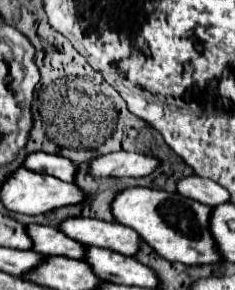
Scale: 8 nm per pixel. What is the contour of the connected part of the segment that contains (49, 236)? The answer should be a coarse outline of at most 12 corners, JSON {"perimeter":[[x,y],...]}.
{"perimeter":[[29,224],[33,250],[81,260],[85,246],[59,228]]}

